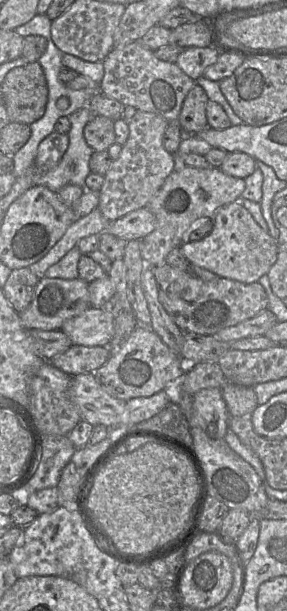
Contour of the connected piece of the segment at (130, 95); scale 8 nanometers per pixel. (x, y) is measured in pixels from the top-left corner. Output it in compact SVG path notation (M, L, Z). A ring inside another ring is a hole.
M140 41L132 42L121 49L112 48L102 63L104 76L99 83L100 93L124 106L158 114L168 122L177 122L183 101L196 84L176 63L159 60Z

